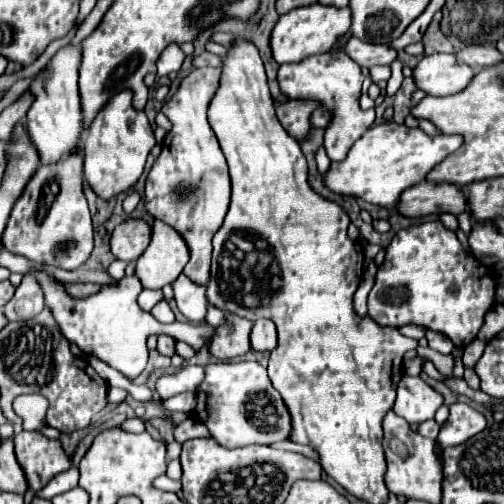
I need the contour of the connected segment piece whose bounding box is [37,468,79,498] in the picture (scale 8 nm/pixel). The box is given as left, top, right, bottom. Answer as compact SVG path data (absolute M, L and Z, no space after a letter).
M69 468L65 474L57 474L45 488L39 490L37 496L53 498L53 496L67 492L73 486L77 486L77 480L79 480L79 470L77 468Z

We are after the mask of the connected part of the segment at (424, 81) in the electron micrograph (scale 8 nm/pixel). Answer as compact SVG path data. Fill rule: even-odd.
M431 54L423 56L413 68L413 80L419 90L429 96L457 94L473 78L473 70L463 62L457 62L455 54Z

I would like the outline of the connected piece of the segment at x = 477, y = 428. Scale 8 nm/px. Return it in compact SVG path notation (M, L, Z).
M453 404L449 410L449 418L441 426L441 432L437 436L437 444L441 450L449 446L459 446L461 442L467 442L469 438L485 430L485 416L473 410L469 404Z

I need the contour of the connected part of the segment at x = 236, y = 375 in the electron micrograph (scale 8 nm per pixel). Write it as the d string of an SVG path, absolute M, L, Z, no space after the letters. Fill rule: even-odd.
M257 362L209 364L205 368L205 382L201 382L201 386L197 388L195 416L209 428L211 436L225 448L241 448L241 446L249 446L249 444L271 444L271 442L287 440L287 436L289 436L289 412L285 410L285 404L283 404L281 396L277 394L277 390L273 390L267 370L263 366L259 366ZM261 394L269 396L269 398L263 398L263 404L265 404L265 400L269 400L269 404L273 408L273 416L269 416L269 408L265 408L261 412Z

